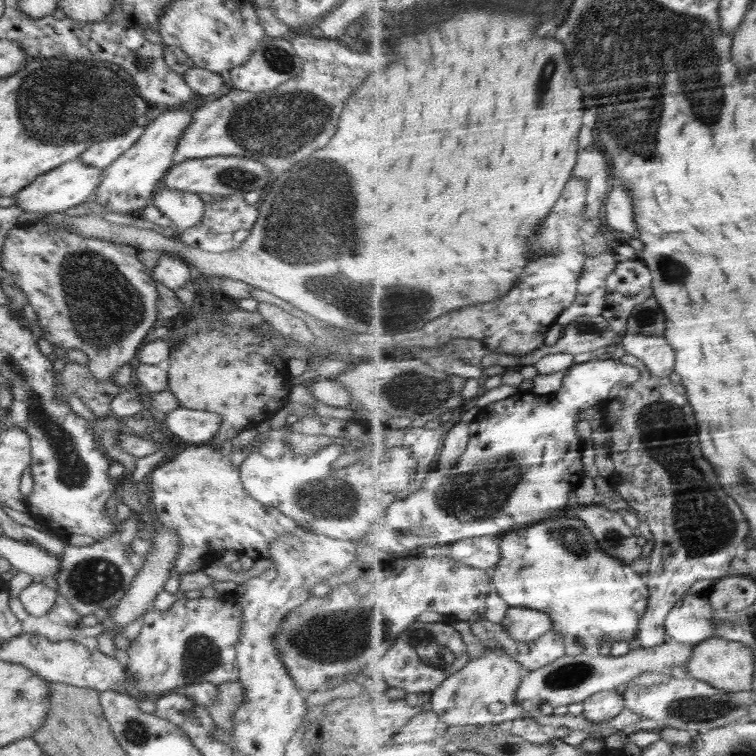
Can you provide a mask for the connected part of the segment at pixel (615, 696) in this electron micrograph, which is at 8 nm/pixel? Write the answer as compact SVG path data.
M617 689L605 690L587 698L583 705L587 720L605 725L624 712L626 697Z

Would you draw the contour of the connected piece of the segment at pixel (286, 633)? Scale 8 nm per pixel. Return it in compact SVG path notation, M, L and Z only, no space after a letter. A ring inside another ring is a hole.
M450 556L421 557L416 562L407 562L410 564L402 566L402 572L398 572L400 566L392 566L392 570L386 570L384 574L382 571L375 571L374 574L366 575L359 574L356 570L352 574L345 574L331 586L332 592L328 596L323 599L312 596L284 618L278 634L274 636L274 645L302 696L306 697L314 691L326 688L328 679L342 674L348 678L348 674L360 672L370 660L376 660L376 656L382 656L384 660L398 638L426 610L456 616L471 624L486 620L486 616L490 614L490 594L494 594L494 569L470 566Z

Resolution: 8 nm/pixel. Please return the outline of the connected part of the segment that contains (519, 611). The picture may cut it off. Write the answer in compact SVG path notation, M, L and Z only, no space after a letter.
M511 607L502 625L518 641L538 640L554 628L554 619L546 611Z

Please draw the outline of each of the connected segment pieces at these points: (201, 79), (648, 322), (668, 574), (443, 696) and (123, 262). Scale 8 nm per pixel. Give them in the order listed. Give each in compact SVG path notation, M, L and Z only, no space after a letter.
M198 66L186 70L183 78L194 93L206 100L224 94L228 88L226 76Z
M656 296L640 304L629 319L628 333L665 336L668 320Z
M634 354L624 355L621 361L640 368L643 376L635 384L636 390L613 390L606 405L608 414L604 416L613 426L612 434L618 436L614 440L628 440L614 442L614 446L609 446L611 456L618 466L618 470L614 471L618 491L624 504L646 514L649 530L655 538L654 550L650 555L652 570L645 574L651 593L650 604L646 616L642 617L639 639L643 648L658 648L668 638L667 618L671 610L681 604L682 597L692 586L697 586L700 580L717 581L731 575L732 562L742 555L744 538L751 534L752 528L745 511L742 512L738 502L724 492L724 488L718 484L718 474L714 466L702 454L698 437L700 428L696 420L696 410L690 404L688 388L682 386L682 383L674 384L669 378L653 374L649 371L649 366Z
M505 647L487 649L485 653L486 655L471 660L464 669L446 679L439 690L432 694L432 710L451 727L507 724L528 711L518 702L518 691L527 672L524 665Z
M25 222L11 228L6 234L2 247L1 266L5 272L10 274L13 281L26 295L28 305L32 306L36 315L38 315L38 323L44 332L44 339L48 343L60 347L62 350L78 349L88 355L90 362L86 367L91 371L91 374L101 382L112 382L113 373L120 369L122 365L129 364L138 350L138 346L142 344L150 329L154 329L160 324L158 313L162 309L160 305L160 296L154 284L155 280L150 277L150 272L146 270L146 266L138 259L140 250L135 249L126 243L118 243L118 241L106 241L98 239L98 237L90 238L80 235L80 233L72 233L70 229L58 225L58 223L41 223L41 222Z

